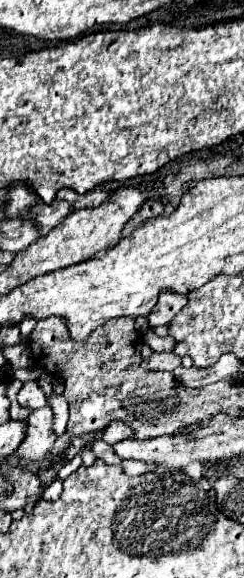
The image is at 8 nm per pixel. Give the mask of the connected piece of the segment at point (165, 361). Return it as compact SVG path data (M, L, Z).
M151 353L151 357L143 359L141 365L149 371L173 371L181 365L181 357L175 353Z

